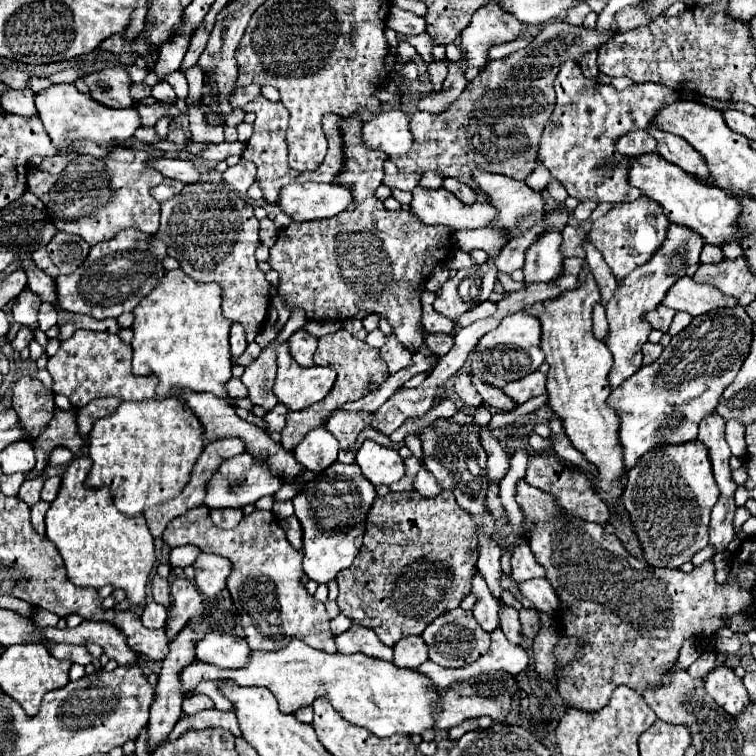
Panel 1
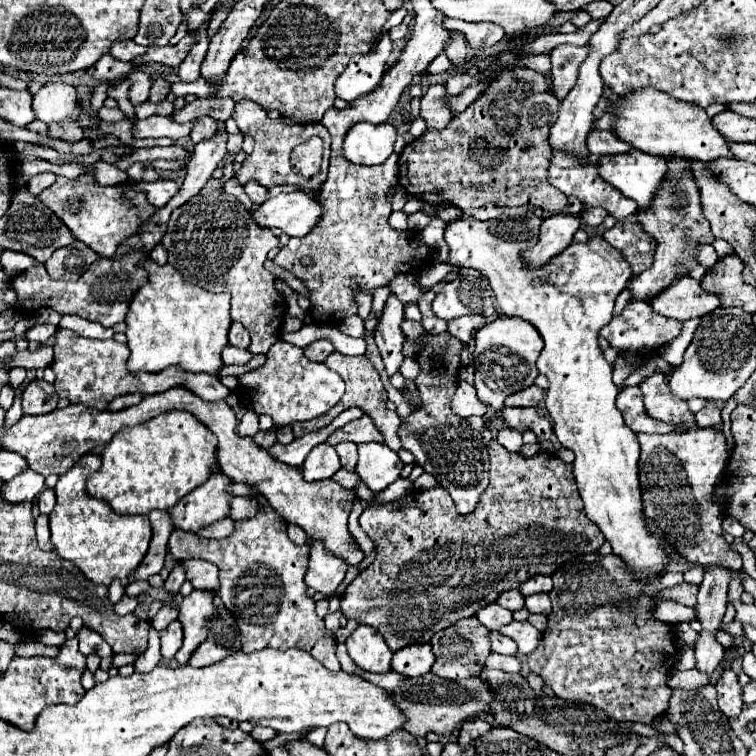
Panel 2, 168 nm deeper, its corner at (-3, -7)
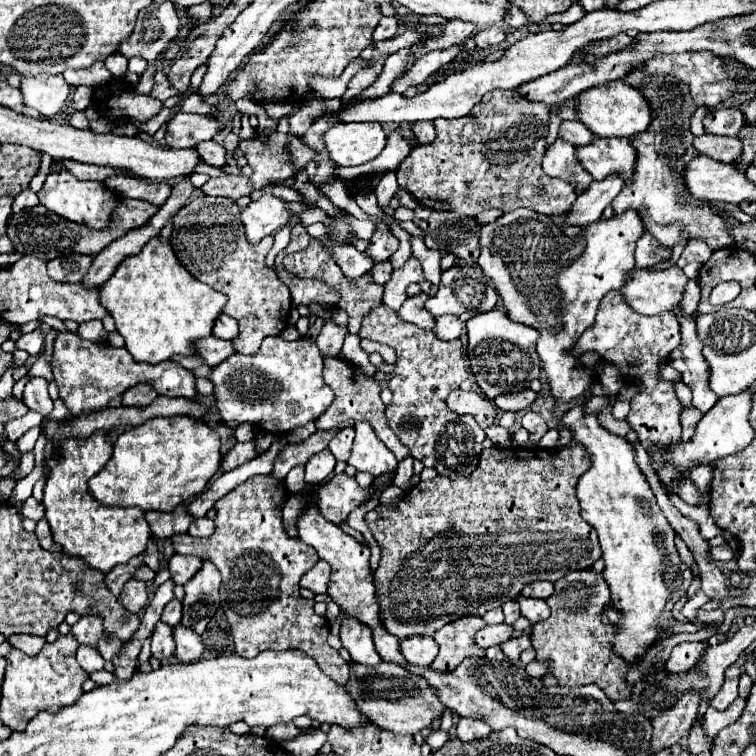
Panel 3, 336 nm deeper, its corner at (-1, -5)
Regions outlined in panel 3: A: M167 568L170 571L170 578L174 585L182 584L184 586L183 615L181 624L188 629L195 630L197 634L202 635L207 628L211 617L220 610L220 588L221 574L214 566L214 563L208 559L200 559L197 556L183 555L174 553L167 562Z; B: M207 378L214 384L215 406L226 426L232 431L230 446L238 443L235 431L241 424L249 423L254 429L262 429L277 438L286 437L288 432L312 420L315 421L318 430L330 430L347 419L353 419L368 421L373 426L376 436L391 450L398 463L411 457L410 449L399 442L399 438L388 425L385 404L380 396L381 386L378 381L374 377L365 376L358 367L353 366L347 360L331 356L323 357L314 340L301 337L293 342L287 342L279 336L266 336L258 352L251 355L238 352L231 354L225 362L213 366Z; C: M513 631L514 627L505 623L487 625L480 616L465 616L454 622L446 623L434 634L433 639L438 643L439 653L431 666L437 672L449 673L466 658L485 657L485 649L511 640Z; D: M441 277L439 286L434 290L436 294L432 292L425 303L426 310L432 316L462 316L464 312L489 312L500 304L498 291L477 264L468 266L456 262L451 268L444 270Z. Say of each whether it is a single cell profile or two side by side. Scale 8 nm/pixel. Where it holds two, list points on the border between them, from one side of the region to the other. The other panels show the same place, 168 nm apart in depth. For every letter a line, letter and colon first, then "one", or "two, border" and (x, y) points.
A: two, border (202, 559), (200, 568), (183, 585)
B: two, border (324, 357), (322, 360), (323, 380), (334, 396), (331, 404), (314, 420)
C: two, border (486, 625), (473, 636), (473, 641), (484, 649)
D: one

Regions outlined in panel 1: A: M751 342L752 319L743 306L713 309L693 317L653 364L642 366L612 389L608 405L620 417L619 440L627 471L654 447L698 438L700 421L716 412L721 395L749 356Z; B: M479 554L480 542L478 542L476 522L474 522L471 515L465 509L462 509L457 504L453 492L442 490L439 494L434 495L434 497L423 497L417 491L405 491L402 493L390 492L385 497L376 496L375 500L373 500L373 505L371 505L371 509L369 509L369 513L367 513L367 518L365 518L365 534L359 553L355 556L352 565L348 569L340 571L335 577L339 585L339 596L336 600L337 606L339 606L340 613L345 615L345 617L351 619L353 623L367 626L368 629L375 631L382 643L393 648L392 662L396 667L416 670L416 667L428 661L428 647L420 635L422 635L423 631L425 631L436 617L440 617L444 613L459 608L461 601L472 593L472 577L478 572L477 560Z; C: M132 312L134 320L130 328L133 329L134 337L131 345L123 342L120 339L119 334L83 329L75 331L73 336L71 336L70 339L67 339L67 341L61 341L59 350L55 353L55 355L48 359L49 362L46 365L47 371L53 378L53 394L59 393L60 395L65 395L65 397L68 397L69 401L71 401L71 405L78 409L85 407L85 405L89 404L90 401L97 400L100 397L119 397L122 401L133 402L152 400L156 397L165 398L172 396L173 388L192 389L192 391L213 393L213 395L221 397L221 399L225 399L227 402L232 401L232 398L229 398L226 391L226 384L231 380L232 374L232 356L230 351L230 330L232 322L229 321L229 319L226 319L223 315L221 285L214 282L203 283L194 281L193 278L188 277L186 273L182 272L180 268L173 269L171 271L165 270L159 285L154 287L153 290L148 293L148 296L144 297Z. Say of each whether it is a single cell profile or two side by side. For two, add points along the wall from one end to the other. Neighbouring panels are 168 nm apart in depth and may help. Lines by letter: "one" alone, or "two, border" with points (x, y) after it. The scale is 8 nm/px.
A: one
B: two, border (419, 636), (405, 636), (392, 647)
C: two, border (131, 345), (131, 370), (138, 375), (152, 373), (158, 381), (155, 388), (157, 396)

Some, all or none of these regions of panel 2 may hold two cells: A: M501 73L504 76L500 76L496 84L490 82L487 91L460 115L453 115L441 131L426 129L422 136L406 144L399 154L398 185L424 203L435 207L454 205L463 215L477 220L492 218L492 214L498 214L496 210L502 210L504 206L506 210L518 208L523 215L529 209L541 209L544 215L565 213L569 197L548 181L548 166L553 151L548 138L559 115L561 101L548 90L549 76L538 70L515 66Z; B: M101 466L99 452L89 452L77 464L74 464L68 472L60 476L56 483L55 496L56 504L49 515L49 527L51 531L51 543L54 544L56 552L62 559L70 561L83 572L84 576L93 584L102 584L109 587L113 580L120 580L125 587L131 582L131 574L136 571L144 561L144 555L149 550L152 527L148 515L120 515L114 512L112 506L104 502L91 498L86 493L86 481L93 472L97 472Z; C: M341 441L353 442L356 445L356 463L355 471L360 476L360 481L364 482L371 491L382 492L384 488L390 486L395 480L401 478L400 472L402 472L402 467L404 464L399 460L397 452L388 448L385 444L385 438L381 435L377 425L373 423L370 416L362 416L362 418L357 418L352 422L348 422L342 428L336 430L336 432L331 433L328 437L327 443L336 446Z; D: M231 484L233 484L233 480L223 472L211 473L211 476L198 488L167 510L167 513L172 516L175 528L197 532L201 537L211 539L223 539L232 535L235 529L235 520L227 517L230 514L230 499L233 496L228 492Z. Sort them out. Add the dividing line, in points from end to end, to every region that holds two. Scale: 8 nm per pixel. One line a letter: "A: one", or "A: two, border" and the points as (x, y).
A: one
B: one
C: two, border (384, 444), (377, 441), (368, 441), (359, 443), (356, 446)
D: two, border (226, 517), (209, 523), (198, 532)

